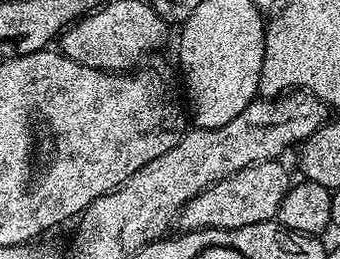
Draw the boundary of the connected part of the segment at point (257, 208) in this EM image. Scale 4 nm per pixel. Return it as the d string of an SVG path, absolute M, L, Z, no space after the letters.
M275 160L248 165L243 167L243 171L207 187L181 209L179 225L182 226L180 228L185 231L210 227L238 229L274 220L279 211L279 203L283 203L283 195L287 195L291 184L289 173L281 164L280 160Z

